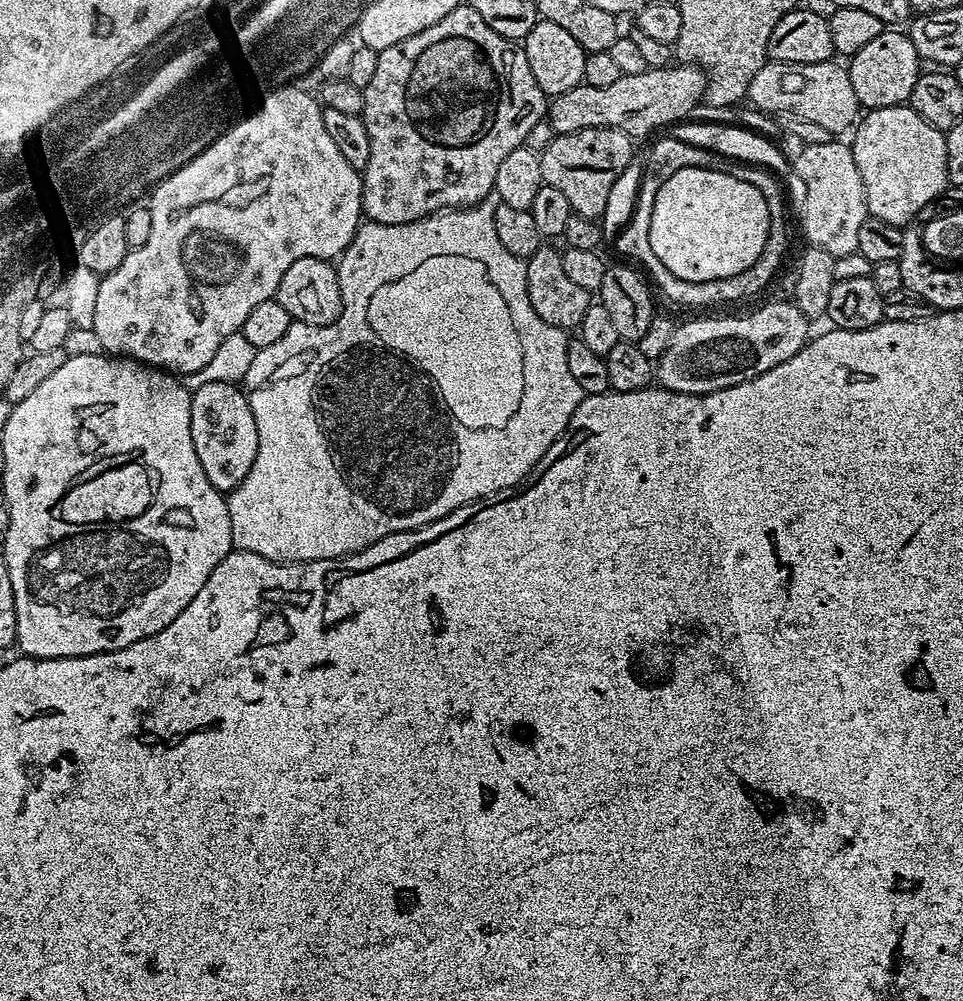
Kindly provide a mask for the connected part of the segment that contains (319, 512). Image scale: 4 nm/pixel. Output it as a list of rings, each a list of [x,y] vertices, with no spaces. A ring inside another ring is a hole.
[[[491,195],[481,200],[479,204],[473,204],[470,208],[436,212],[433,216],[405,224],[361,223],[350,246],[339,256],[338,263],[335,265],[338,286],[342,290],[340,317],[324,328],[311,328],[308,324],[293,322],[290,330],[286,330],[286,334],[282,334],[282,338],[278,338],[278,342],[274,342],[274,346],[257,348],[254,362],[250,365],[250,370],[246,370],[246,378],[242,384],[250,402],[250,414],[254,414],[254,426],[258,426],[258,454],[254,458],[254,466],[250,466],[250,474],[246,474],[246,478],[242,478],[238,487],[233,488],[226,496],[230,510],[232,542],[239,551],[253,552],[267,560],[275,560],[278,564],[302,564],[306,560],[337,560],[339,556],[349,556],[351,552],[360,552],[363,548],[369,548],[374,542],[378,542],[390,534],[412,532],[416,528],[424,528],[427,524],[442,519],[446,514],[474,503],[475,500],[481,500],[494,495],[495,492],[504,492],[507,488],[516,487],[529,476],[532,467],[543,458],[546,450],[550,450],[554,441],[564,433],[574,410],[578,410],[581,400],[585,397],[578,382],[574,382],[574,377],[570,374],[570,365],[566,363],[566,350],[570,336],[565,329],[550,326],[550,322],[542,322],[542,318],[538,318],[538,314],[534,314],[534,306],[530,306],[530,294],[526,290],[526,263],[519,260],[514,254],[510,254],[510,250],[506,250],[506,246],[502,246],[502,241],[498,239],[498,233],[494,231],[494,214],[497,203],[495,195]]]

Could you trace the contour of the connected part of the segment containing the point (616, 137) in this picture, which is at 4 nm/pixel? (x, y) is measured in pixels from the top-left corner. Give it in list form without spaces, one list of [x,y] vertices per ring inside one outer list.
[[[591,128],[565,136],[556,134],[543,152],[539,153],[544,183],[554,186],[554,190],[559,190],[565,196],[575,215],[584,216],[587,220],[599,221],[603,211],[606,210],[611,186],[618,181],[618,176],[626,170],[627,164],[634,159],[632,144],[634,144],[633,137],[613,128]]]

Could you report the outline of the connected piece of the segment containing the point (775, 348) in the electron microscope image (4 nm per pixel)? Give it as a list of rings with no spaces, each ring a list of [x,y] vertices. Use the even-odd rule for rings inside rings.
[[[787,302],[788,304],[764,304],[757,312],[752,312],[749,316],[720,316],[715,320],[712,314],[708,314],[705,320],[688,320],[684,325],[680,324],[675,329],[670,344],[666,346],[666,350],[661,354],[660,358],[654,364],[654,376],[658,381],[659,387],[668,388],[672,392],[681,392],[682,394],[694,394],[701,396],[707,392],[714,390],[722,390],[730,386],[738,386],[742,382],[746,382],[750,378],[758,378],[758,374],[766,374],[766,370],[774,370],[774,366],[778,366],[782,362],[786,362],[786,358],[794,358],[794,354],[798,354],[798,350],[802,350],[802,346],[807,344],[810,339],[808,333],[808,324],[810,324],[809,317],[802,314],[802,310],[798,310],[798,306],[794,302]]]

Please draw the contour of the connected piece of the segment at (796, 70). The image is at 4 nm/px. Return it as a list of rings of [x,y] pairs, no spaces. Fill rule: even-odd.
[[[835,59],[826,62],[766,62],[758,74],[754,74],[754,82],[750,82],[746,100],[751,107],[767,114],[784,112],[789,117],[796,117],[806,122],[814,122],[834,134],[840,134],[857,123],[861,111],[858,98],[854,94],[854,86],[850,83],[850,74],[843,63]]]

